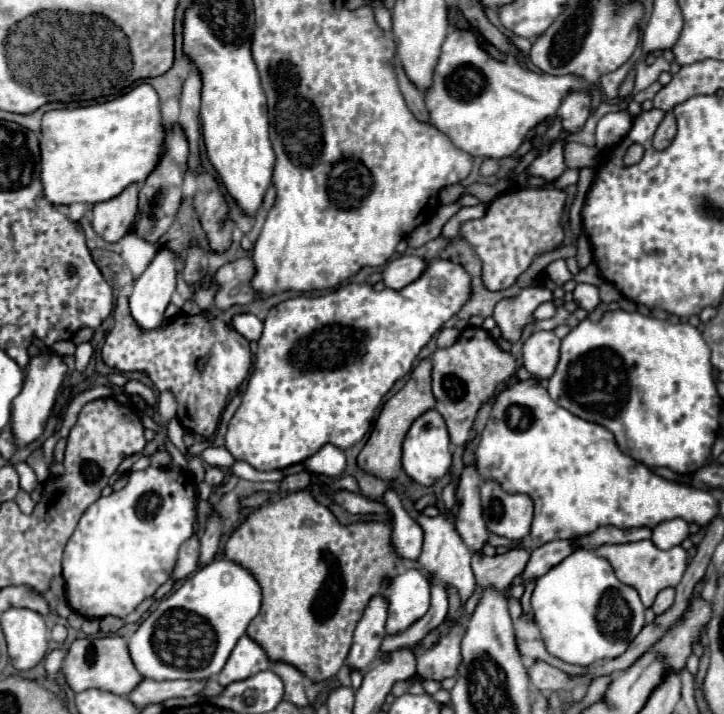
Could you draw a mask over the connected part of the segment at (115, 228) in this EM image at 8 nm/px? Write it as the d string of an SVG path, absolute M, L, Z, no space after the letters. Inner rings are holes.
M137 184L127 186L119 196L99 202L93 206L93 230L107 242L117 242L123 238L137 214Z

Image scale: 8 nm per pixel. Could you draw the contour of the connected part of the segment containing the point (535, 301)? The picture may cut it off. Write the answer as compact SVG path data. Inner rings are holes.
M546 287L536 289L536 291L527 290L527 292L499 302L494 309L492 317L495 318L497 326L501 328L503 338L507 338L509 342L519 340L523 328L533 320L531 316L539 304L553 300L552 291Z

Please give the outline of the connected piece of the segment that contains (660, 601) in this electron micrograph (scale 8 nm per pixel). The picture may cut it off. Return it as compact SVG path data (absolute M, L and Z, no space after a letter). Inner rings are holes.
M665 588L665 590L661 590L659 594L657 594L657 598L655 598L655 602L653 602L653 612L659 616L659 614L663 614L663 612L667 612L671 606L673 606L673 602L675 602L675 590L673 588Z

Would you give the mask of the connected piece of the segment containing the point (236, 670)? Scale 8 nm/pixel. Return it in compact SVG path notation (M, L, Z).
M241 636L241 640L237 642L237 648L233 648L233 656L229 656L229 664L225 664L217 680L219 684L229 686L231 682L245 680L261 670L267 670L269 666L271 666L271 660L265 654L265 650L249 636Z

